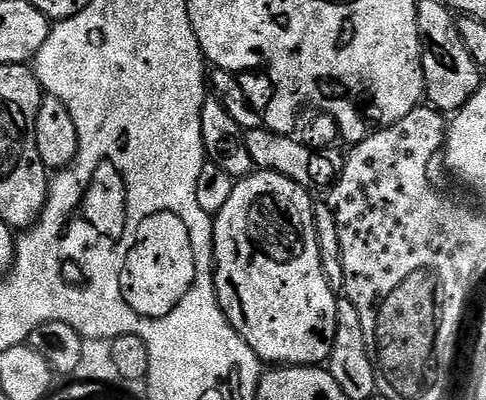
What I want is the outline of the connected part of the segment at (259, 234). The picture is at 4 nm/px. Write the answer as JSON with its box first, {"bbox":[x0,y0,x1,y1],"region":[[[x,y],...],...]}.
{"bbox":[213,171,340,367],"region":[[[253,171],[248,177],[236,180],[233,195],[229,195],[225,207],[213,217],[215,290],[219,306],[241,339],[253,347],[260,362],[271,367],[322,366],[331,356],[337,331],[340,298],[323,270],[315,230],[316,202],[310,196],[304,186],[285,175]]]}

